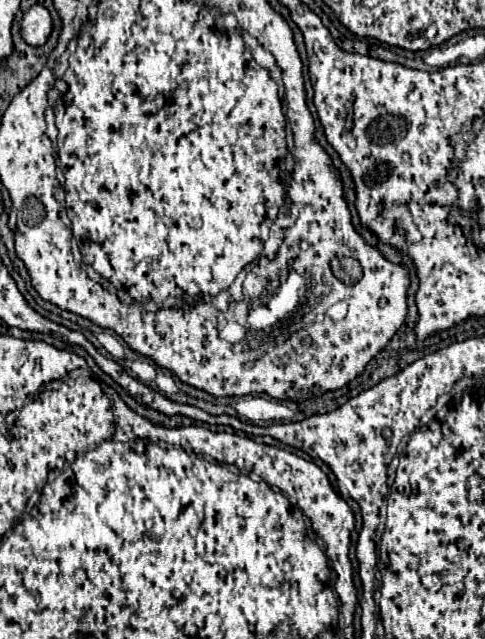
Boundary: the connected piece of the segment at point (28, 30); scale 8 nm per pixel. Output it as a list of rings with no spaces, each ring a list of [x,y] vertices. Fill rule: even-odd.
[[[32,5],[22,19],[22,39],[32,45],[40,47],[52,33],[52,17],[44,5]]]

